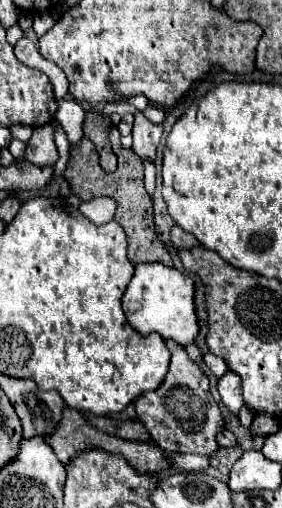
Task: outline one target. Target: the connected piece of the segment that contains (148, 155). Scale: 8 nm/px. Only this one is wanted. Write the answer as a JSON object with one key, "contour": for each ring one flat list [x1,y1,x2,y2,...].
{"contour":[[138,112,134,116,136,116,136,120,134,120,134,130,132,130,132,138,134,138,132,150,142,160,150,160,154,164,156,148,158,148,160,138,162,138,162,126,152,124,142,112]]}

